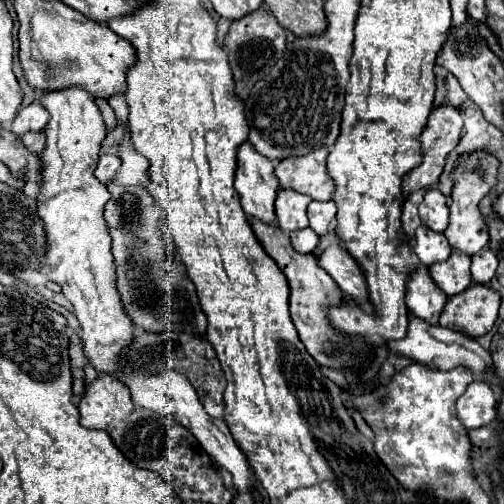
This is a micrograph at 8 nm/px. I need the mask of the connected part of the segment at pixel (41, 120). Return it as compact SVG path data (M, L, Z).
M33 102L33 104L21 108L21 112L17 114L17 118L11 124L11 132L21 136L31 130L43 130L47 126L47 122L49 122L47 110L39 102Z

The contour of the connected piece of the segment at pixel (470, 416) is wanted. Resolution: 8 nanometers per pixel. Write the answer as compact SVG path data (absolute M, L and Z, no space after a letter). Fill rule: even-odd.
M471 382L467 392L457 400L457 418L463 422L465 428L479 428L489 424L497 416L497 398L493 388L487 382Z

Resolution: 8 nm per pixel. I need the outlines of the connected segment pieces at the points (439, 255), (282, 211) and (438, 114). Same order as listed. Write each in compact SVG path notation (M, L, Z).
M419 226L415 232L415 242L413 242L413 252L421 260L421 264L431 266L435 262L443 262L449 258L451 248L449 242L445 240L445 234L433 232L431 228Z
M281 188L275 200L275 214L279 220L279 228L283 232L293 232L309 226L309 220L307 220L309 202L311 202L309 196Z
M443 104L439 108L435 108L431 114L429 114L429 122L425 126L425 130L421 132L419 136L419 144L421 144L421 156L422 162L413 168L405 178L403 178L403 198L407 198L407 202L403 204L403 216L401 216L401 222L403 222L403 234L407 240L413 240L413 232L415 228L421 224L419 216L417 216L417 206L419 202L423 200L423 192L421 188L431 188L433 184L439 182L439 176L441 176L445 160L447 160L447 154L457 146L457 142L461 140L461 134L463 134L463 120L461 120L461 114L449 106L449 104Z

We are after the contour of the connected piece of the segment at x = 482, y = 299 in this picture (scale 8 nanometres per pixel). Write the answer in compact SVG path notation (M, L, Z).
M471 284L461 296L449 296L439 324L469 336L483 336L497 320L499 300L499 292L491 286Z

